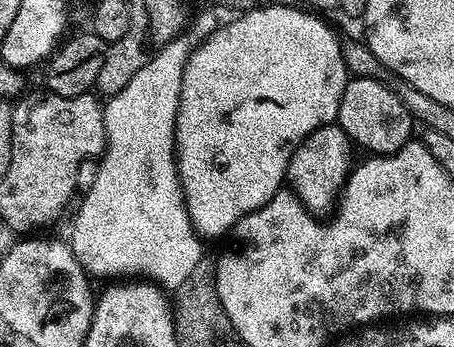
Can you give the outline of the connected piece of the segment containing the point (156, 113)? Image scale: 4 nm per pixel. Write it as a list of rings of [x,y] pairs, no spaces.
[[[209,18],[205,26],[197,26],[193,31],[182,32],[171,39],[160,52],[119,92],[104,103],[105,149],[97,163],[97,172],[92,175],[89,191],[81,202],[77,214],[89,218],[89,230],[77,239],[72,239],[73,255],[86,274],[109,280],[121,280],[124,274],[134,274],[137,280],[148,280],[158,287],[174,288],[190,275],[191,268],[203,259],[202,241],[193,229],[185,211],[185,197],[181,195],[181,182],[177,178],[177,161],[173,149],[173,133],[179,108],[179,92],[185,61],[198,42],[216,30],[218,19]]]

